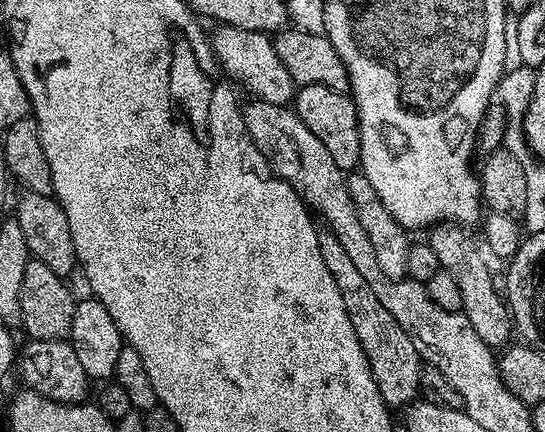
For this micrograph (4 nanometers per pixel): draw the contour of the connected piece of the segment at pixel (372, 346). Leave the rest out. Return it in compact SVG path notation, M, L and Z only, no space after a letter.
M332 231L320 233L319 250L323 254L323 262L327 262L327 270L331 270L331 278L335 278L335 286L339 286L339 294L343 294L343 306L347 306L351 326L355 326L355 334L363 346L363 354L379 386L379 394L383 394L386 404L393 410L414 403L421 392L423 371L423 361L415 350L415 342L407 338L407 330L403 330L403 326L399 326L399 322L395 322L395 318L391 318L391 313L383 307L383 302L375 298L371 285L351 263L347 250L343 250L342 243L333 236Z

